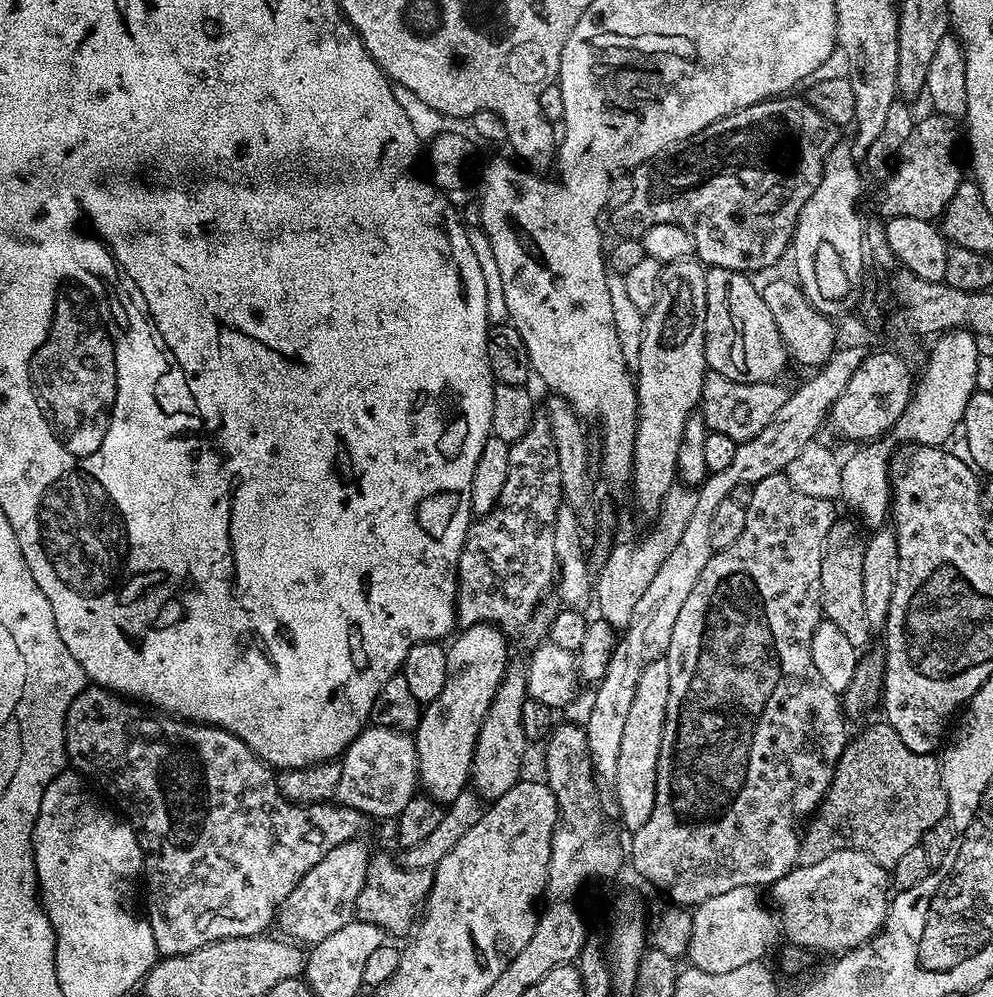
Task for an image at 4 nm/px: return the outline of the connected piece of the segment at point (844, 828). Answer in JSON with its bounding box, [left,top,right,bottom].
[799,723,948,870]

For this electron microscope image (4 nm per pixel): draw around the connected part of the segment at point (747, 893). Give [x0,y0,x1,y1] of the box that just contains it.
[687,886,778,974]

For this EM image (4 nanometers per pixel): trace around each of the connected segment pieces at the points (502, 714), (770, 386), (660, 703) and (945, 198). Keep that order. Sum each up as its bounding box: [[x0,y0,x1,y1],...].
[[470,667,530,801],[698,371,790,442],[614,659,670,833],[880,114,962,221]]

